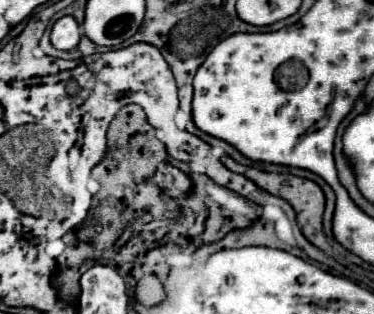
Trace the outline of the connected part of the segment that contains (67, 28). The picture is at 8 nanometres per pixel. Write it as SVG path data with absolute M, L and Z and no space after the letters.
M61 17L53 29L51 29L51 43L55 49L61 51L71 51L79 45L81 39L81 29L73 17Z

